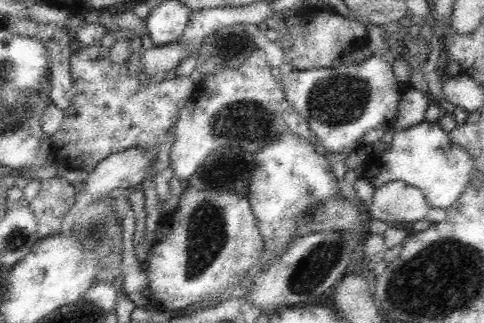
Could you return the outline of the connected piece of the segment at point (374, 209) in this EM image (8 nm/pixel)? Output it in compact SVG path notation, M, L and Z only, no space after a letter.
M390 181L376 187L371 203L364 208L368 219L379 219L396 225L427 218L429 209L421 190L404 181Z

